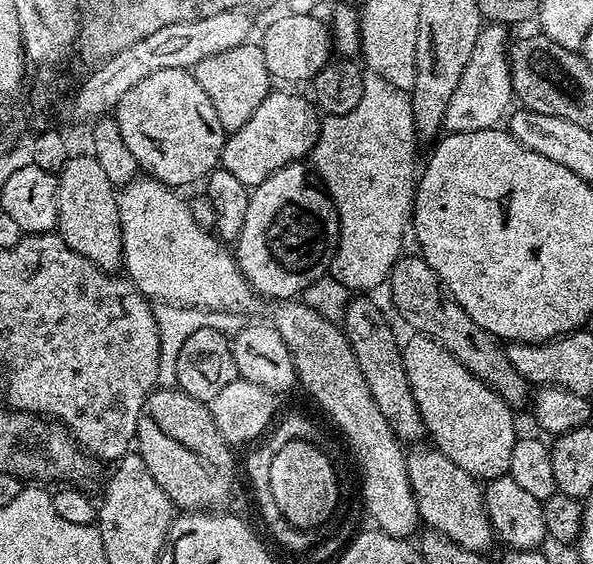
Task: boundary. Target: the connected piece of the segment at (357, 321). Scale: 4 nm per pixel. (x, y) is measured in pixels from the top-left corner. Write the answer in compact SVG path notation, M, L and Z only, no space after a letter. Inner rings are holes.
M355 296L348 301L347 310L341 319L341 329L347 335L349 344L355 353L357 368L373 392L373 401L381 411L381 416L389 420L396 438L404 444L419 444L424 441L427 429L421 420L421 408L413 400L413 388L405 372L400 339L395 339L395 330L383 319L383 310L371 296Z

